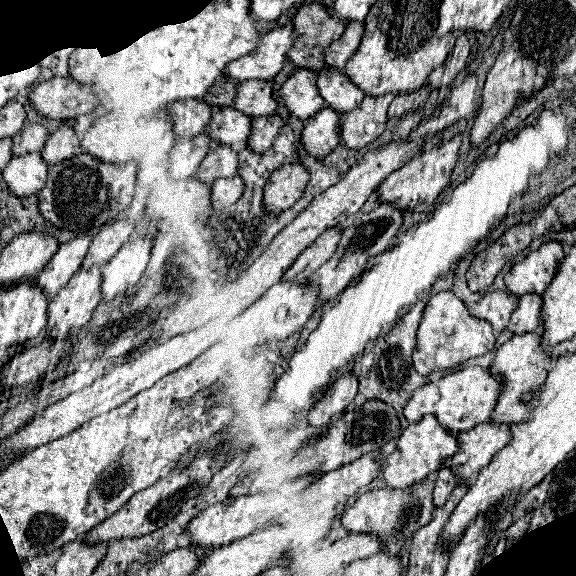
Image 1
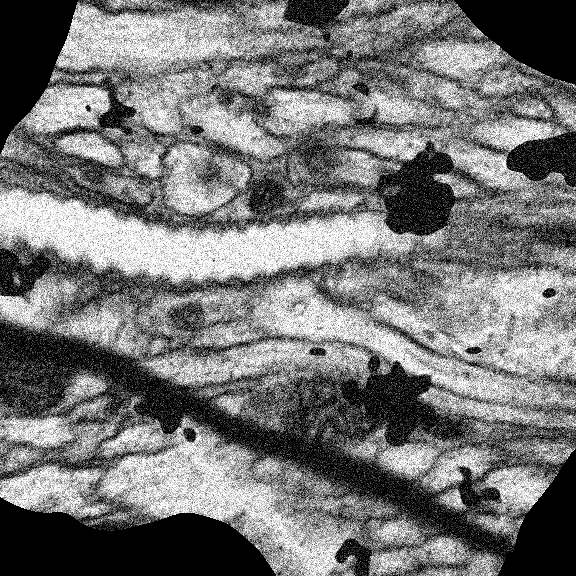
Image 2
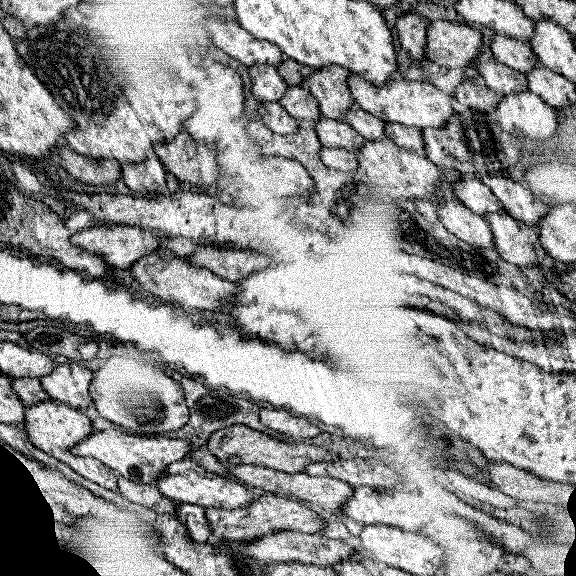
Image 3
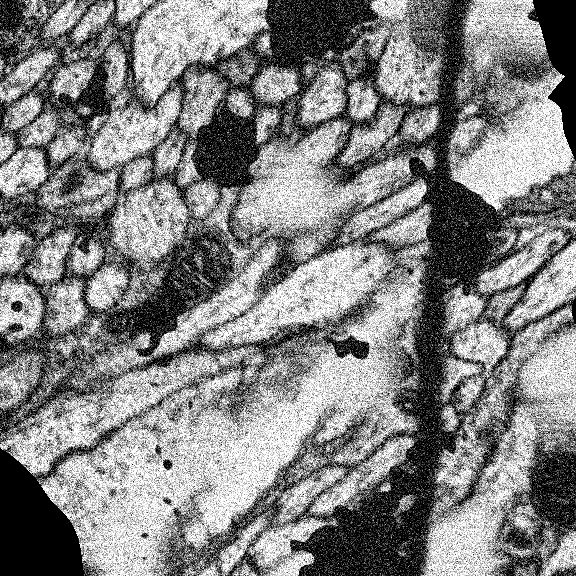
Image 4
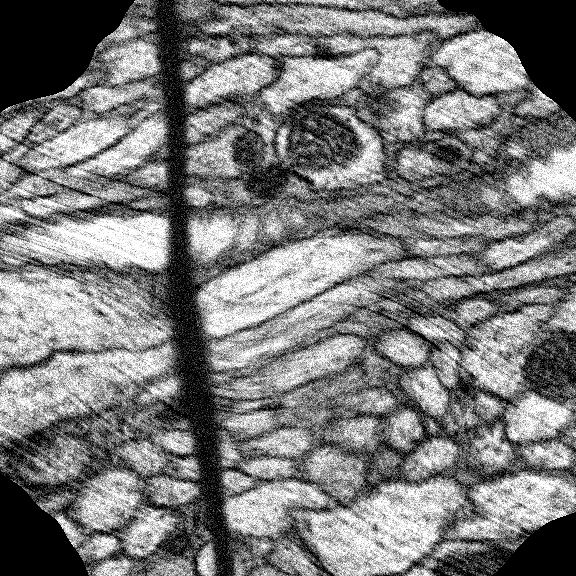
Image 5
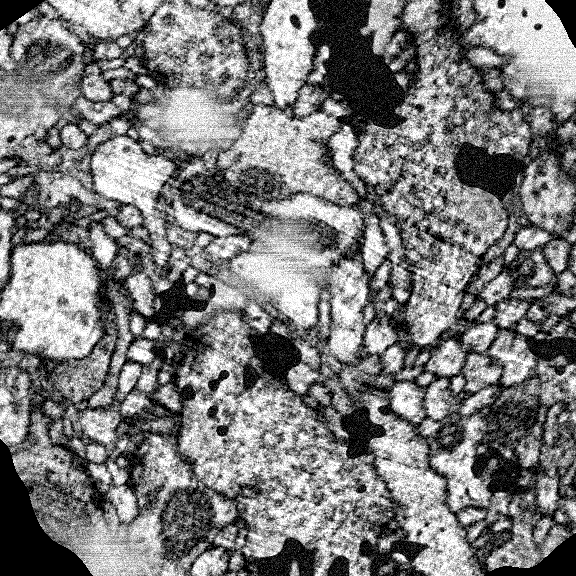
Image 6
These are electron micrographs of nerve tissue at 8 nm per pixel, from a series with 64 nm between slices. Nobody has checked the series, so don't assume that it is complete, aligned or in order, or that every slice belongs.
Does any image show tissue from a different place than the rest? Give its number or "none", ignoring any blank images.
6

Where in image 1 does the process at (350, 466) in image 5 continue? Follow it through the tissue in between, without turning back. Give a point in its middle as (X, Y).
(189, 118)

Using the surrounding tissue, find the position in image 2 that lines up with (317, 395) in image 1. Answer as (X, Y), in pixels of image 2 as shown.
(329, 218)

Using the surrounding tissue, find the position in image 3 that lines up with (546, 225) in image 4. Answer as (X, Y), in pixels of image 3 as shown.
(8, 332)

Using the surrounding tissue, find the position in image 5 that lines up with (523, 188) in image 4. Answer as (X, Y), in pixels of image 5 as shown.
(514, 174)

